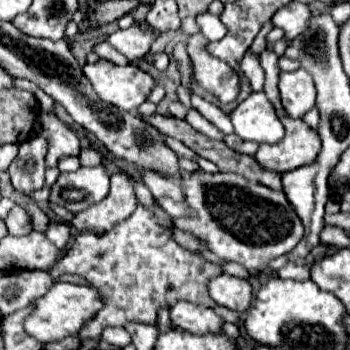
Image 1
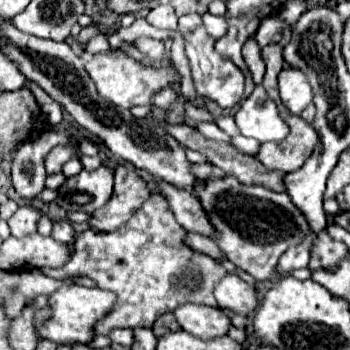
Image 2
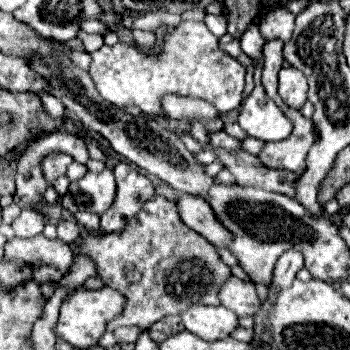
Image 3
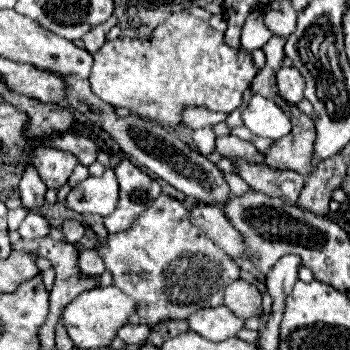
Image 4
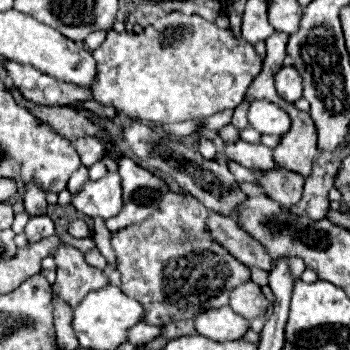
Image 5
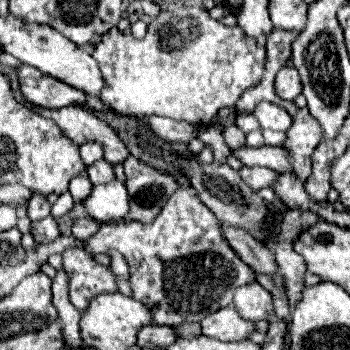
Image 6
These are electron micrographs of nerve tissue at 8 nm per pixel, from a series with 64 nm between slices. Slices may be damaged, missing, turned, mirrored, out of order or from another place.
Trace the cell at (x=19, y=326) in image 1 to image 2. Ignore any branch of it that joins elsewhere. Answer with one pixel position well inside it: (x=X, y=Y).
(x=22, y=338)

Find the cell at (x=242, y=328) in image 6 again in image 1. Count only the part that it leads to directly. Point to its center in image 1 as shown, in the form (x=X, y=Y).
(x=200, y=320)

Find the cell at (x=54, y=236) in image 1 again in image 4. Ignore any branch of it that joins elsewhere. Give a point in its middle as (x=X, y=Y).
(x=74, y=231)

